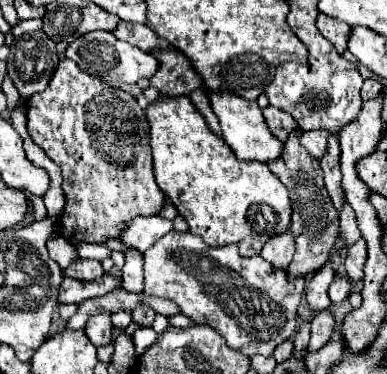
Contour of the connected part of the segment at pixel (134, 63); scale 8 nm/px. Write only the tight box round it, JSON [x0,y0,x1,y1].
[65,31,159,85]

